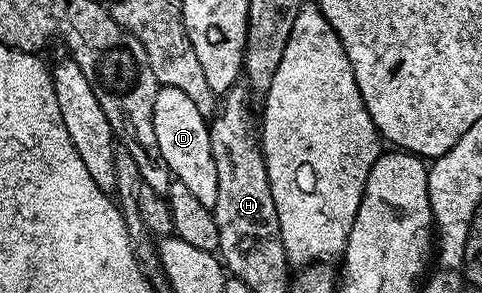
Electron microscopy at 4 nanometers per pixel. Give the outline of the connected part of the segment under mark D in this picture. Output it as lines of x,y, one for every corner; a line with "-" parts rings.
170,86
158,89
153,119
155,140
159,140
159,152
163,152
163,160
167,160
170,175
182,182
204,206
212,208
215,196
219,196
219,176
215,172
215,156
211,156
209,122
189,97

